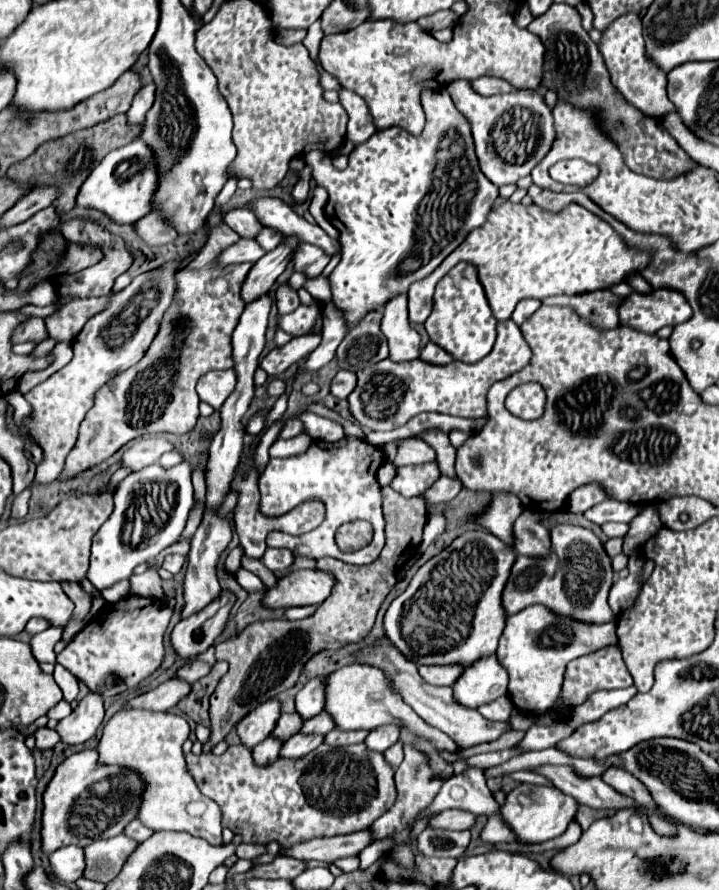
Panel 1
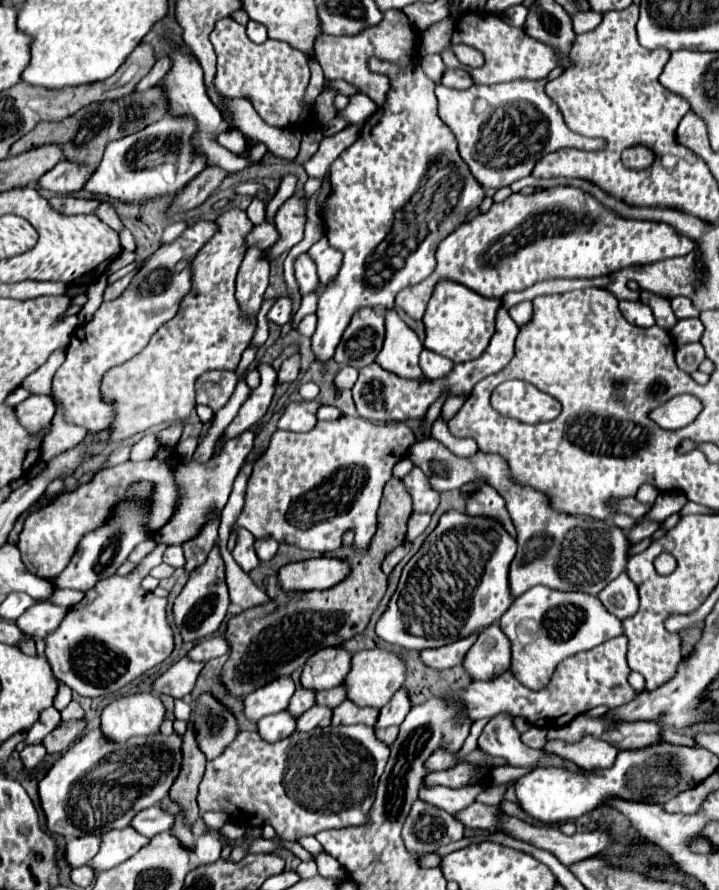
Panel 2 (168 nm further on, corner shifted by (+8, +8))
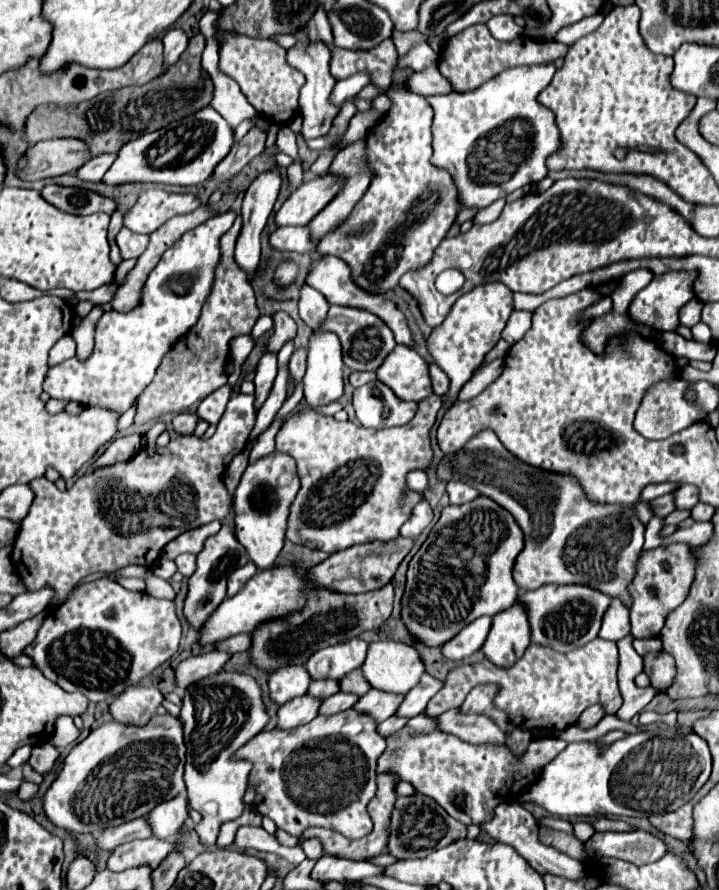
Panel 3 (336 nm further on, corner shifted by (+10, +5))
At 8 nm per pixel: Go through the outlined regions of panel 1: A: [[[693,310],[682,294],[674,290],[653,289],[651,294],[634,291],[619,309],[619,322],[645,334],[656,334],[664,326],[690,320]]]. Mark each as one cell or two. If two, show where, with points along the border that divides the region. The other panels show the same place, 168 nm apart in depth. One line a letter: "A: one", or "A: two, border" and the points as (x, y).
A: one

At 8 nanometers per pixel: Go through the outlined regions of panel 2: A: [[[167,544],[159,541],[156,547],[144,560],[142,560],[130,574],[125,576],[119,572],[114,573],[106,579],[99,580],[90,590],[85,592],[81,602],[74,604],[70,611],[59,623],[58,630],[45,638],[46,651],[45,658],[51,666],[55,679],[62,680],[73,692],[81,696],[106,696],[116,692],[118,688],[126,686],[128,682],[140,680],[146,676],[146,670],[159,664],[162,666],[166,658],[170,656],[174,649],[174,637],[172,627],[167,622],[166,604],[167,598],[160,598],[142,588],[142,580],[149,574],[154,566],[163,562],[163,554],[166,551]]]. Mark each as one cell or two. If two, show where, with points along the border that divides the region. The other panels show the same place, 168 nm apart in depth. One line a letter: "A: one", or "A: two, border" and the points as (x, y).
A: one

